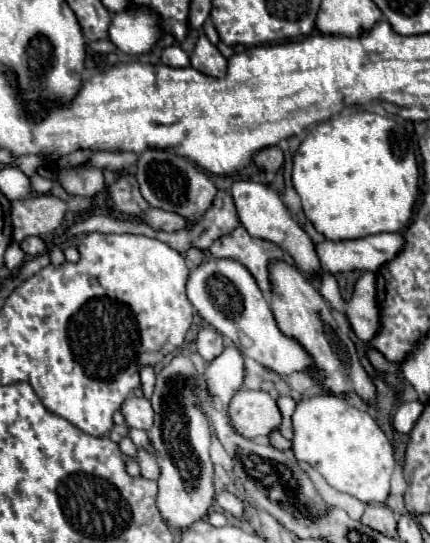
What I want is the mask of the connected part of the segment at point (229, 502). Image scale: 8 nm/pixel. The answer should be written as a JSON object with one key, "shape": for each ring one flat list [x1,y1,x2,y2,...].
{"shape":[[230,491,218,493,216,499,218,499,218,505,220,505,224,511,228,511,230,515,234,515,234,517,244,517,246,505,244,505,236,495,232,495]]}

